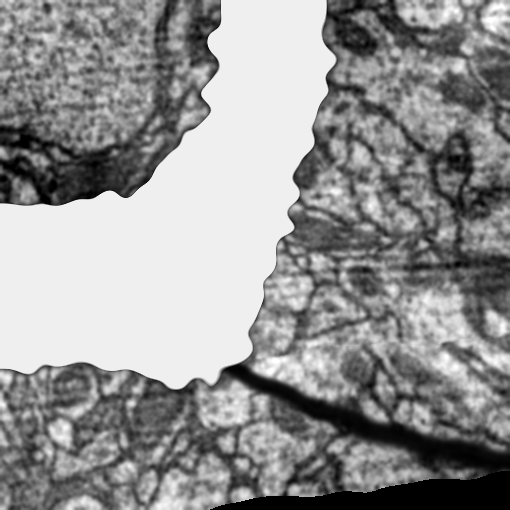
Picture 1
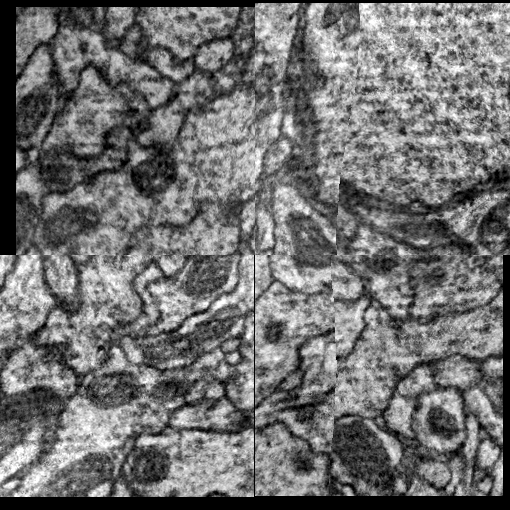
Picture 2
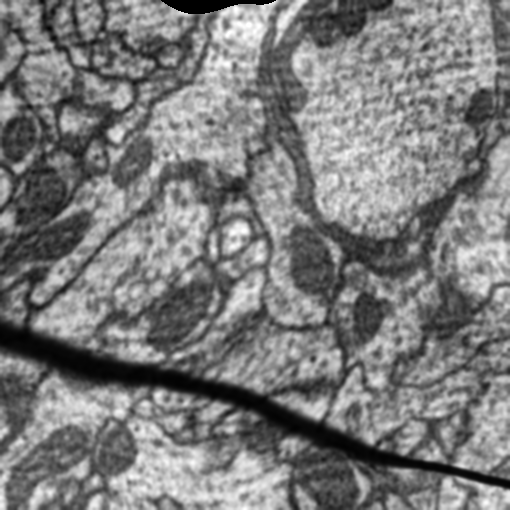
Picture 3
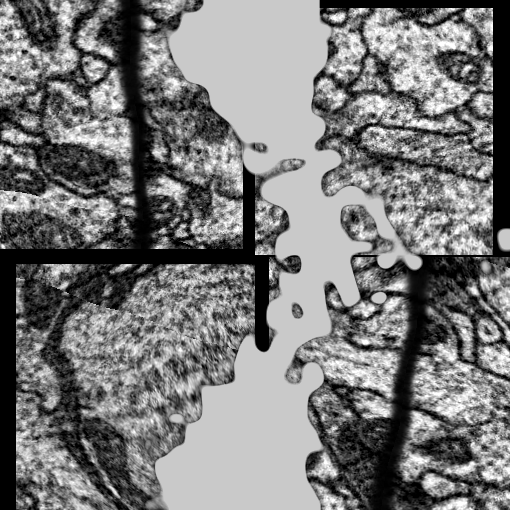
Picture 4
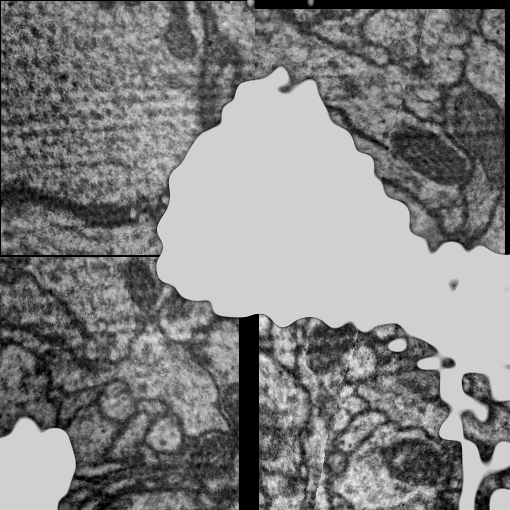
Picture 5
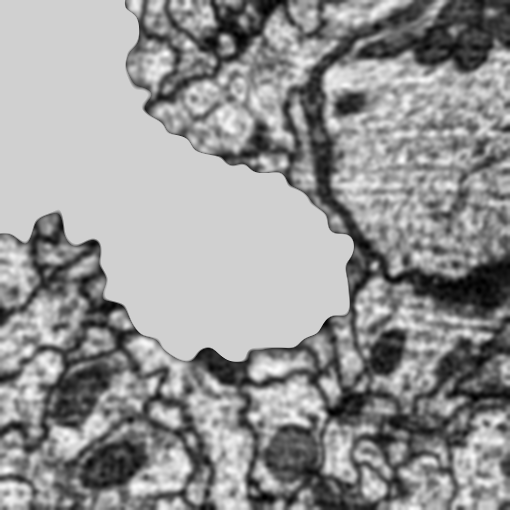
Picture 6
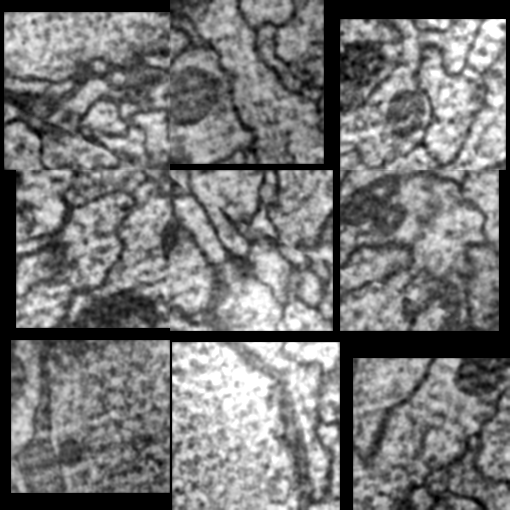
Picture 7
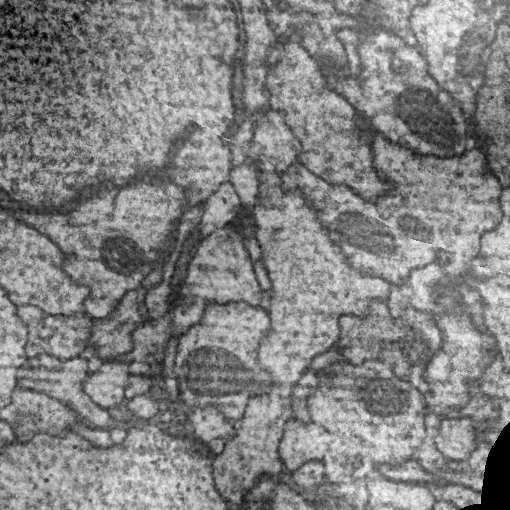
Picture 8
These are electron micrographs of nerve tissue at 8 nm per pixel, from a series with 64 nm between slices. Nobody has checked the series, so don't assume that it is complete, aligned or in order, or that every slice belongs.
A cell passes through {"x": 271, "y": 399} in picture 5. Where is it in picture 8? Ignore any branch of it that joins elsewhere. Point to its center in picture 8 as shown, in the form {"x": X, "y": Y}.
{"x": 216, "y": 365}

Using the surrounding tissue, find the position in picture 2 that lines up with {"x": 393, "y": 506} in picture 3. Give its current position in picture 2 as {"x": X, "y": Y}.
{"x": 425, "y": 469}

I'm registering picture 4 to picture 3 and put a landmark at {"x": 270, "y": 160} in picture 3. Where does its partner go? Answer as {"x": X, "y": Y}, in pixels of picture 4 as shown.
{"x": 44, "y": 388}

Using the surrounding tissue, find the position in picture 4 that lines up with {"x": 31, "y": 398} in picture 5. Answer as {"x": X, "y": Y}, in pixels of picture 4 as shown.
{"x": 403, "y": 82}

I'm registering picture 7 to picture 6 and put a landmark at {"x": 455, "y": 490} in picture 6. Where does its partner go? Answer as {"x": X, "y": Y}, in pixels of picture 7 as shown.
{"x": 38, "y": 160}

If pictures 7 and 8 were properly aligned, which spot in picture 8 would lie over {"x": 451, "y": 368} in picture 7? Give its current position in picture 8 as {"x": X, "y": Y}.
{"x": 394, "y": 118}

